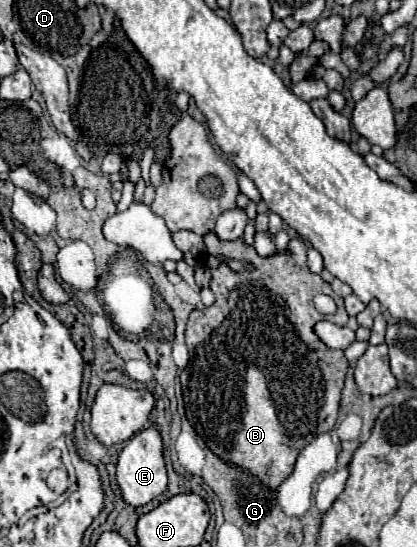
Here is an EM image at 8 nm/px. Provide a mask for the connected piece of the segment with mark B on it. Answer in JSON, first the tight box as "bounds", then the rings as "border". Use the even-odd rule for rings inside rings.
{"bounds":[180,231,348,487],"border":[[[208,231],[204,235],[204,245],[206,245],[206,255],[222,255],[226,259],[238,259],[242,263],[248,263],[252,265],[252,271],[248,269],[242,269],[242,271],[232,271],[224,261],[218,263],[216,269],[212,269],[212,279],[210,279],[210,289],[212,293],[216,295],[216,303],[212,307],[206,307],[202,311],[194,309],[190,313],[190,319],[188,319],[188,325],[186,325],[186,345],[190,349],[190,363],[188,367],[182,371],[180,375],[180,383],[182,383],[182,395],[184,395],[184,407],[186,407],[186,415],[188,415],[188,421],[192,423],[192,427],[196,429],[196,433],[206,441],[206,445],[218,453],[224,461],[230,461],[230,463],[236,463],[236,465],[242,465],[242,469],[254,473],[264,485],[268,487],[278,487],[294,469],[294,463],[296,463],[296,457],[298,453],[320,433],[326,433],[334,427],[336,423],[336,417],[338,417],[338,405],[340,405],[340,393],[342,393],[342,387],[344,387],[344,377],[346,377],[346,371],[348,371],[348,361],[344,357],[344,353],[340,349],[330,349],[326,347],[320,337],[314,333],[314,325],[318,321],[324,321],[324,319],[330,319],[334,323],[346,323],[348,321],[348,313],[344,309],[344,299],[340,295],[336,295],[330,287],[330,283],[326,283],[320,275],[312,275],[308,271],[308,265],[306,265],[306,245],[302,239],[290,239],[288,243],[288,251],[290,255],[286,253],[274,253],[270,257],[260,257],[252,245],[244,243],[244,239],[236,239],[236,241],[222,241],[214,231]],[[316,293],[326,293],[330,297],[334,297],[336,305],[338,305],[338,313],[336,315],[322,315],[314,309],[312,305],[312,297]]]}

